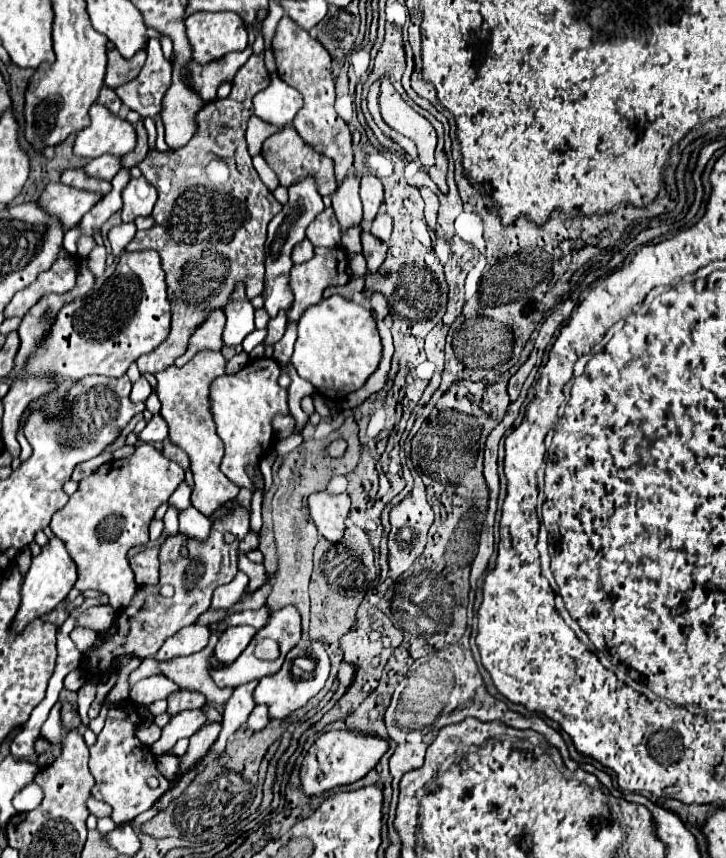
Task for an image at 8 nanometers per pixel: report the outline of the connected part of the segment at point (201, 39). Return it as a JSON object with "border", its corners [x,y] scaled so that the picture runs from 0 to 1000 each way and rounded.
{"border":[[[266,14],[258,19],[255,30],[266,54],[266,70],[274,75],[285,75],[315,61],[332,61],[340,56],[340,35],[326,14]]]}

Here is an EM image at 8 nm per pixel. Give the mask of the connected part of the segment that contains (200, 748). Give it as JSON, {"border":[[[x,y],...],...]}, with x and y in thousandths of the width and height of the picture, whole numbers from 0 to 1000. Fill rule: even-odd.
{"border":[[[288,841],[282,844],[277,851],[271,851],[263,860],[260,860],[260,874],[258,879],[249,883],[249,897],[247,902],[252,902],[255,897],[266,895],[269,888],[274,888],[285,876],[288,876],[288,869],[299,862],[299,855],[302,855],[302,841]]]}

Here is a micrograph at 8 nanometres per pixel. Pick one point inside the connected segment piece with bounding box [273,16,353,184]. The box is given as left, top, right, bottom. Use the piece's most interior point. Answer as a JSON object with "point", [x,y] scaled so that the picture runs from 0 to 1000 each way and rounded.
{"point":[416,71]}

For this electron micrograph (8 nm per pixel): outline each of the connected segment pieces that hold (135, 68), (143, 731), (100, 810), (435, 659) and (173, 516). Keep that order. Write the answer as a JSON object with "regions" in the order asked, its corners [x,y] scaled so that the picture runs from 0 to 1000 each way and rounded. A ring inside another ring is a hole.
{"regions":[[[[194,56],[178,70],[169,68],[158,58],[153,58],[147,65],[150,65],[150,75],[147,75],[147,86],[145,86],[145,100],[161,103],[161,100],[183,93],[191,86],[191,82],[194,82],[194,77],[200,72],[200,56]]],[[[197,841],[191,845],[187,858],[196,866],[208,869],[220,860],[222,848],[211,841]]],[[[125,930],[125,932],[123,932],[123,946],[125,946],[125,949],[131,949],[134,953],[153,951],[153,942],[150,942],[147,937],[142,937],[142,935],[134,935],[131,930]]],[[[649,730],[645,731],[638,744],[629,751],[624,751],[621,755],[607,758],[599,765],[591,762],[585,767],[577,767],[566,776],[566,781],[561,783],[561,790],[550,797],[550,802],[541,809],[539,823],[530,830],[530,846],[533,846],[536,862],[541,862],[547,867],[544,876],[536,886],[536,900],[541,904],[541,916],[550,914],[550,909],[558,900],[563,900],[569,895],[577,895],[583,890],[585,874],[596,865],[596,860],[602,858],[602,851],[607,846],[627,844],[627,841],[635,841],[643,834],[652,834],[652,837],[660,837],[660,839],[687,839],[687,841],[693,841],[698,846],[707,846],[707,848],[731,848],[731,851],[748,855],[756,867],[770,872],[770,876],[778,886],[778,893],[784,893],[784,897],[792,897],[798,893],[798,895],[820,902],[826,913],[844,928],[850,929],[851,920],[843,917],[842,906],[831,897],[820,895],[817,890],[809,890],[809,888],[795,890],[792,886],[787,886],[784,874],[781,874],[773,855],[767,851],[762,851],[759,846],[753,846],[745,834],[734,832],[734,834],[723,837],[720,832],[715,832],[709,828],[701,828],[693,816],[679,814],[671,807],[671,800],[668,800],[668,795],[660,786],[660,779],[652,769],[652,762],[649,762],[646,751],[649,733]]],[[[233,592],[230,594],[230,599],[227,599],[227,604],[225,604],[225,611],[227,611],[227,618],[225,618],[225,622],[227,625],[241,625],[241,620],[244,620],[244,594],[241,592]]]]}

